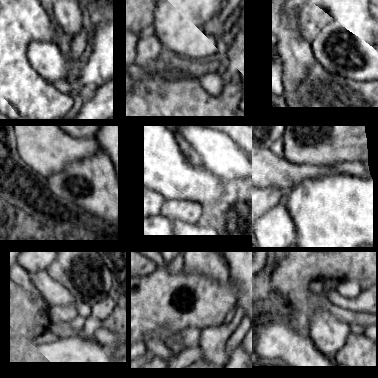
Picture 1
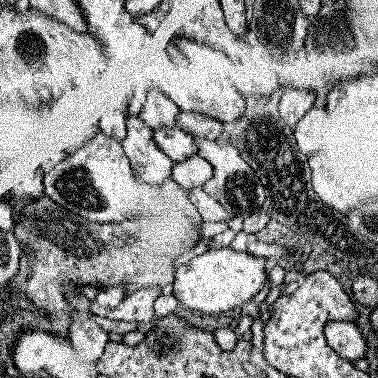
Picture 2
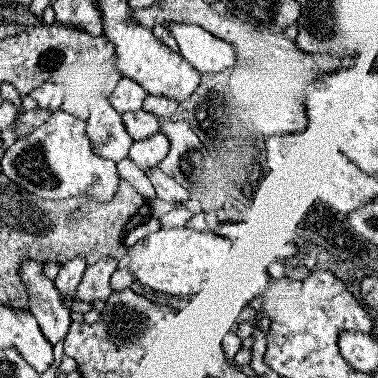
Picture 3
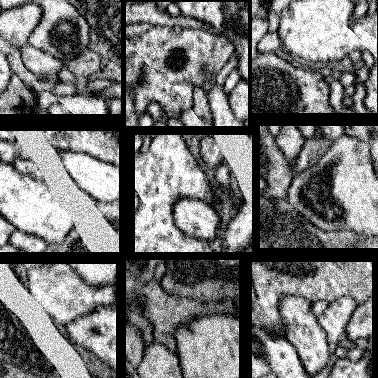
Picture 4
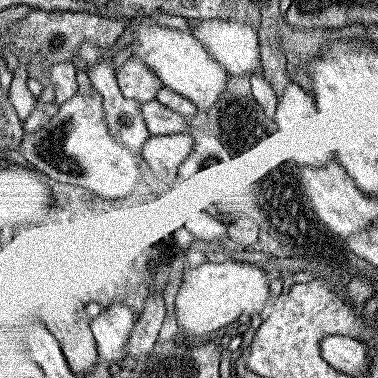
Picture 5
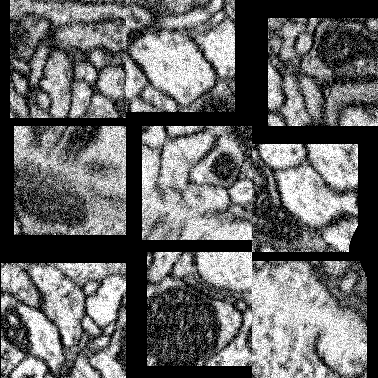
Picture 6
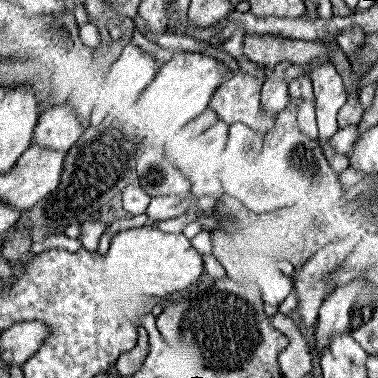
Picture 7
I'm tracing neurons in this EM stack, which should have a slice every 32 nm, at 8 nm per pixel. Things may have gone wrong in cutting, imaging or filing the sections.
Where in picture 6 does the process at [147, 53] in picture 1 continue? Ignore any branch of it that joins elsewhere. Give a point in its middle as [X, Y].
[184, 265]

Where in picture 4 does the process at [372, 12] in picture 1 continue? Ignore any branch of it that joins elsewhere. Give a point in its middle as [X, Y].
[370, 134]

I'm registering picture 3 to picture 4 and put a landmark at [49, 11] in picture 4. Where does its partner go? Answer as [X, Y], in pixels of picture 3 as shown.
[179, 141]

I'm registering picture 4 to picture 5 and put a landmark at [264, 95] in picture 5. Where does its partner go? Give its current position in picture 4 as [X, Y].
[130, 349]

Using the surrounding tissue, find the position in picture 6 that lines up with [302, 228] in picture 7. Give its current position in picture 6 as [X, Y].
[90, 220]

